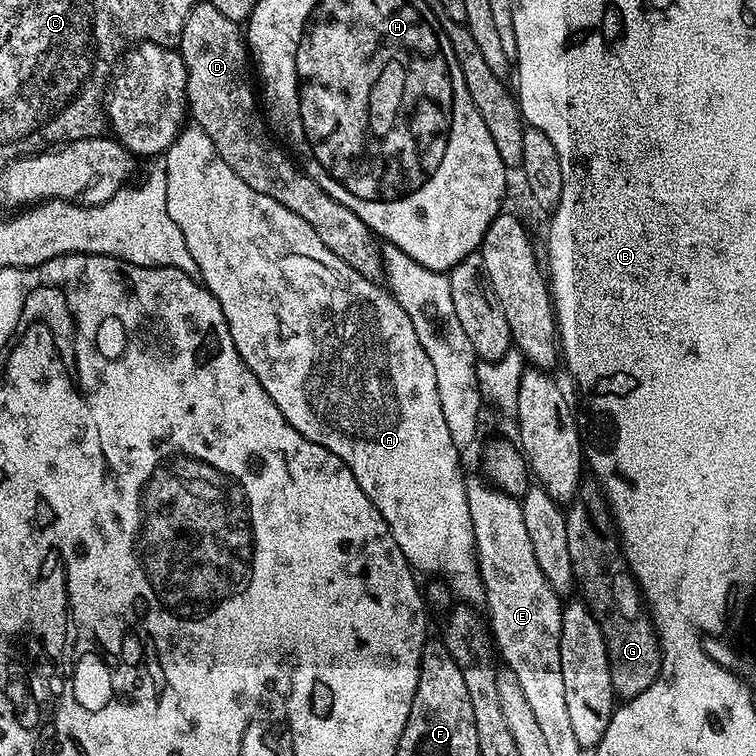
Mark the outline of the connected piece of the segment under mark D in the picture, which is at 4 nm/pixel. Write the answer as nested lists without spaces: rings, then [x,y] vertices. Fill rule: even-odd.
[[[197,2],[190,10],[182,26],[178,51],[188,69],[184,95],[191,119],[214,142],[220,157],[254,190],[274,198],[286,210],[294,210],[298,218],[310,222],[314,234],[342,262],[346,262],[358,274],[368,280],[379,281],[386,269],[381,253],[372,245],[374,233],[342,202],[330,198],[322,186],[308,177],[308,173],[292,165],[292,160],[268,137],[264,129],[265,117],[258,107],[258,96],[248,85],[250,49],[245,33],[237,21],[226,18],[211,2]],[[256,104],[257,108],[256,109]],[[260,111],[260,112],[259,112]],[[261,116],[261,117],[260,117]]]

